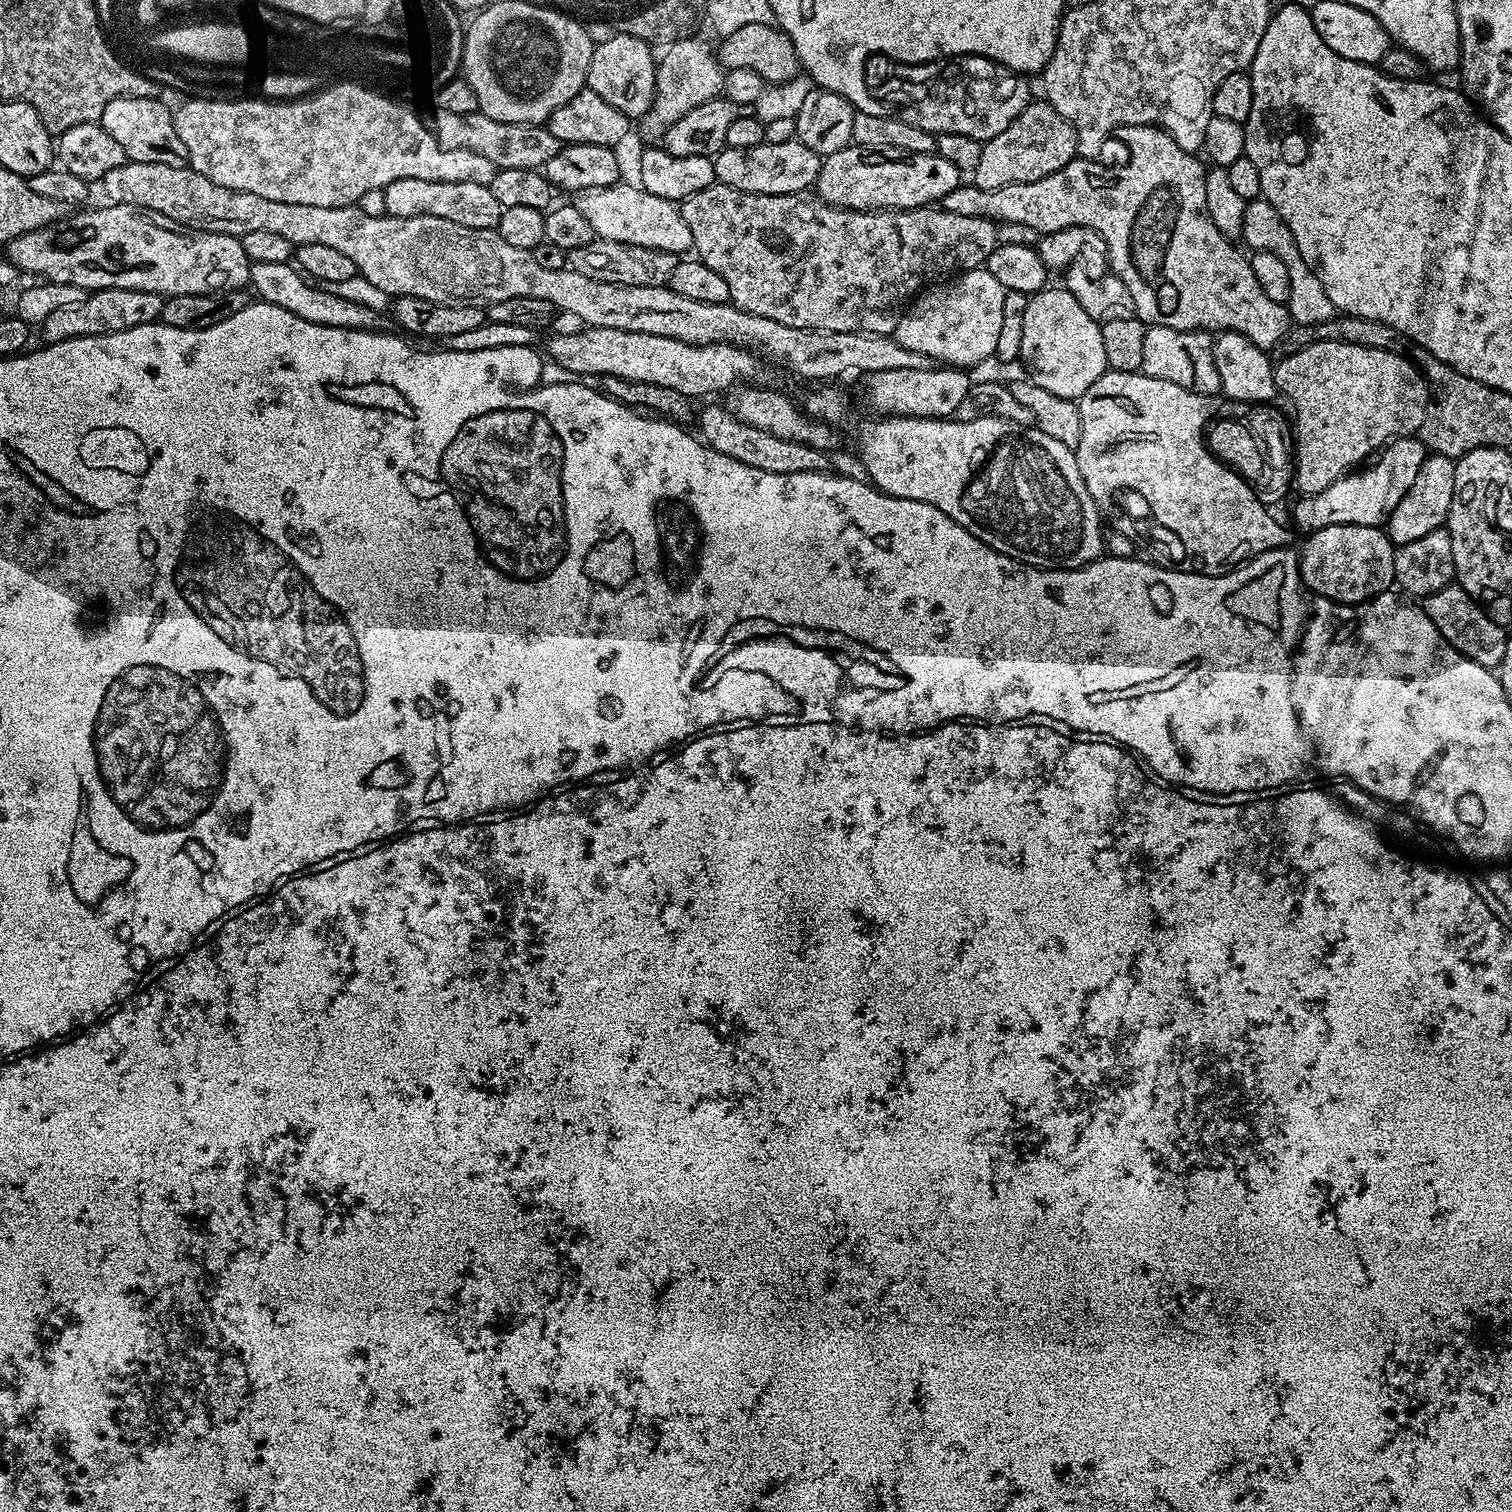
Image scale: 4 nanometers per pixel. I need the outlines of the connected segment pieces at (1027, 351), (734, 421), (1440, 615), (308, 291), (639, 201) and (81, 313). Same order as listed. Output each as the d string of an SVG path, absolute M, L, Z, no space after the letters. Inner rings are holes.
M1046 286L1040 292L1033 292L1028 297L1026 319L1022 322L1022 350L1020 360L1028 367L1027 375L1042 390L1050 390L1050 394L1058 394L1058 398L1079 401L1080 396L1098 382L1098 378L1108 368L1106 349L1103 345L1101 325L1078 303L1078 298L1070 294L1063 286Z
M712 404L709 408L699 409L700 432L708 447L734 458L738 462L746 462L746 466L754 466L754 470L770 470L770 474L802 474L817 471L816 459L822 456L821 449L812 448L802 442L794 442L786 438L778 438L758 426L742 422L727 407L719 408Z
M1455 582L1448 584L1442 590L1423 597L1422 607L1430 622L1438 626L1438 634L1442 634L1442 638L1446 638L1446 642L1450 642L1454 650L1478 662L1483 668L1499 669L1502 654L1506 654L1509 633L1504 633L1507 632L1505 625L1494 622L1494 618L1490 618L1484 607L1474 598L1470 598L1464 588Z
M260 261L253 263L250 268L250 288L253 293L256 291L260 295L257 297L263 303L273 304L282 310L290 310L298 314L298 318L306 318L306 322L314 322L318 326L382 332L389 327L387 324L390 324L389 317L383 311L359 305L357 302L339 297L338 294L328 293L325 288L317 286L311 279L301 275L291 263Z
M621 182L609 188L585 188L577 191L575 206L593 226L601 240L626 242L630 246L650 246L654 250L666 250L684 254L692 248L690 226L682 218L679 207L666 198L658 198L635 183Z
M98 288L89 291L86 302L74 302L74 306L61 306L53 310L50 318L39 325L38 332L49 344L57 344L70 338L83 336L101 336L114 334L122 330L130 330L134 326L154 324L160 319L165 297L157 292L146 290L126 290L125 288Z

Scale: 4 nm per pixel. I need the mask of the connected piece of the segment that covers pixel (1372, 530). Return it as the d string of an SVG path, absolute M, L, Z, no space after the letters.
M1331 524L1307 533L1308 541L1298 548L1300 557L1300 576L1304 579L1303 587L1313 596L1333 600L1335 604L1360 604L1363 600L1373 600L1381 592L1393 587L1394 558L1396 548L1383 527L1375 524Z

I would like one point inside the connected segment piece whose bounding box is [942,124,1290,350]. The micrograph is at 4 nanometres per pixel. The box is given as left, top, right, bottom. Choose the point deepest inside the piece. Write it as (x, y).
(1182, 272)

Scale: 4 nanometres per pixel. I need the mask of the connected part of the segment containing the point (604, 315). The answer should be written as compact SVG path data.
M128 160L122 166L118 166L118 170L110 170L110 174L104 176L102 187L104 187L105 194L109 196L107 199L111 203L125 204L126 206L142 206L146 210L154 210L158 214L166 214L166 218L174 218L174 222L185 224L187 228L193 228L194 230L217 232L218 234L226 234L227 236L235 236L237 238L242 237L244 234L253 233L253 231L266 230L269 233L282 234L282 237L286 238L286 241L293 244L293 246L299 246L301 244L331 246L333 250L339 250L341 254L346 254L346 258L353 260L357 273L364 276L367 281L378 286L378 289L384 291L390 298L413 296L414 298L426 298L430 302L442 302L450 306L478 306L485 310L492 304L506 302L506 298L542 298L544 302L550 302L553 309L560 311L561 308L562 311L569 312L572 316L577 316L582 322L581 325L584 326L613 328L614 330L634 330L638 334L658 334L662 338L678 338L678 342L686 342L687 344L733 344L739 348L747 348L749 352L759 354L761 357L764 355L766 359L773 360L776 364L789 364L798 375L805 376L808 380L828 380L831 376L842 375L843 372L867 374L870 372L881 372L882 370L926 370L927 368L933 367L934 364L934 361L926 354L918 354L918 350L906 350L906 346L899 344L895 335L887 336L886 334L874 334L873 332L810 330L809 328L799 328L798 326L786 326L783 322L774 322L774 318L758 318L758 314L750 314L746 310L736 307L731 302L727 304L719 304L718 302L694 302L694 298L686 298L683 294L678 294L675 290L667 286L663 288L659 288L658 286L622 286L621 284L611 284L610 282L594 282L594 278L586 278L586 274L578 274L573 268L569 267L560 270L546 270L545 267L538 266L529 249L510 246L510 242L506 242L506 238L502 238L502 234L496 228L458 226L458 222L449 222L447 218L434 218L433 216L419 216L418 218L394 218L387 214L371 216L370 214L366 214L359 206L335 208L334 206L297 206L295 202L273 202L270 198L261 198L259 194L246 194L242 190L230 190L226 186L218 186L218 182L210 182L210 178L198 174L191 166L187 168L162 166L162 162L134 162L133 160Z

